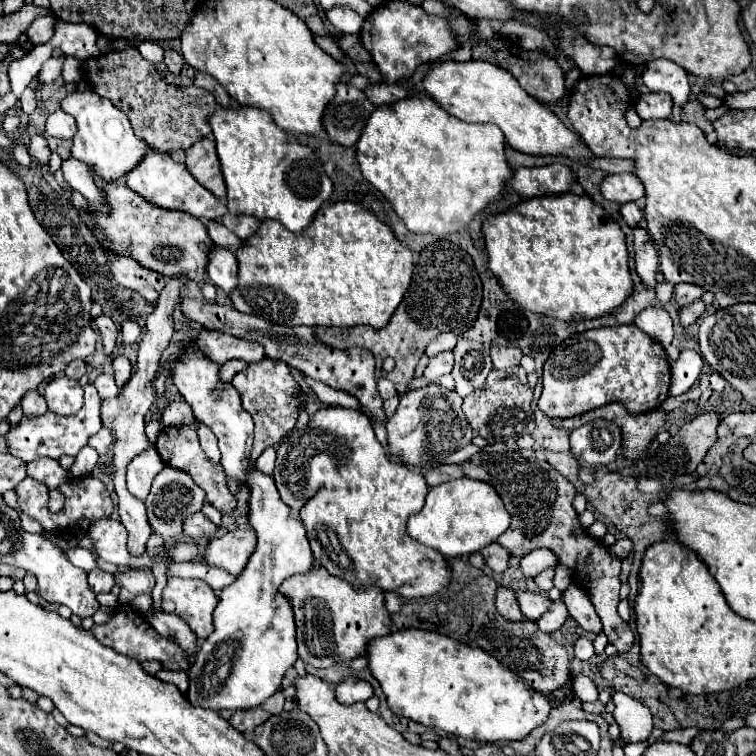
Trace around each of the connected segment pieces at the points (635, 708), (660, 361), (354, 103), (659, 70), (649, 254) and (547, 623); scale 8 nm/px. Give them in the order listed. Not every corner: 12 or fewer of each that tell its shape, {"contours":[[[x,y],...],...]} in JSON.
{"contours":[[[613,693],[613,717],[627,743],[649,739],[651,711]],[[635,325],[565,339],[537,407],[569,419],[669,397],[665,349]],[[339,83],[325,131],[343,147],[359,141],[377,107],[353,85]],[[669,59],[643,69],[649,91],[667,93],[685,107],[691,95],[687,71]],[[635,227],[635,269],[649,287],[657,283],[657,249],[643,227]],[[559,599],[541,615],[537,623],[539,631],[551,635],[561,629],[569,617],[565,603]]]}

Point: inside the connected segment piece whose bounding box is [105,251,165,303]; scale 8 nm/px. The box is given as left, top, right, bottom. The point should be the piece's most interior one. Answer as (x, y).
(126, 271)

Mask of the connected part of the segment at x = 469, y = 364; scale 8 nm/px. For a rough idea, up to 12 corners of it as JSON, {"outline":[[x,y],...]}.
{"outline":[[459,339],[455,353],[455,391],[467,397],[491,371],[489,349]]}

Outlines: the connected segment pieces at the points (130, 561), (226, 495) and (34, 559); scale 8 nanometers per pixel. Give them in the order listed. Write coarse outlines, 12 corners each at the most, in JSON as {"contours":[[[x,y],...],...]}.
{"contours":[[[115,517],[93,519],[87,529],[107,563],[145,569],[147,553],[127,553],[127,531]],[[165,427],[155,443],[165,465],[189,473],[221,513],[235,499],[221,465],[193,427]],[[57,545],[25,547],[45,601],[81,619],[99,611],[87,573]]]}

